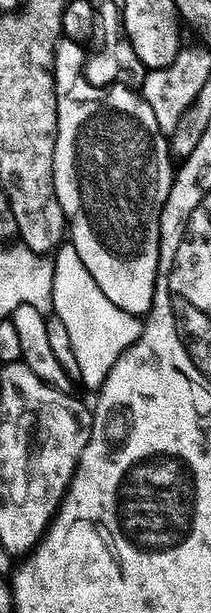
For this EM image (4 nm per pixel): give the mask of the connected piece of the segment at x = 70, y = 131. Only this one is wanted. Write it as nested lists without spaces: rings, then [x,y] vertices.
[[[61,37],[52,51],[52,79],[56,89],[56,111],[58,112],[54,168],[52,169],[54,188],[58,196],[58,204],[64,213],[67,237],[70,239],[71,246],[78,252],[78,256],[82,256],[82,264],[86,264],[86,272],[90,272],[90,276],[94,276],[94,284],[98,284],[98,288],[102,288],[103,294],[113,304],[118,304],[118,308],[122,308],[130,314],[144,316],[152,307],[152,297],[156,287],[156,273],[160,259],[160,217],[162,208],[166,204],[166,196],[172,187],[174,162],[170,157],[168,138],[159,130],[153,109],[135,89],[132,91],[128,86],[95,86],[94,83],[88,82],[87,76],[83,74],[84,49],[85,47],[81,43],[71,42],[69,38]]]

